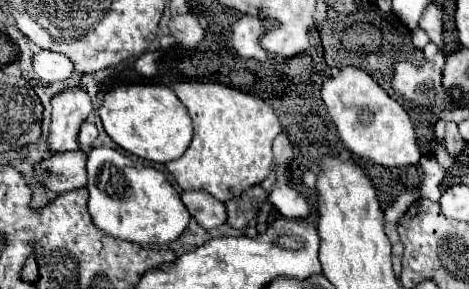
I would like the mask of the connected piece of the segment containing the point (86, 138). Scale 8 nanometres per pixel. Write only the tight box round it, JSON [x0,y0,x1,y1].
[80,122,98,148]

